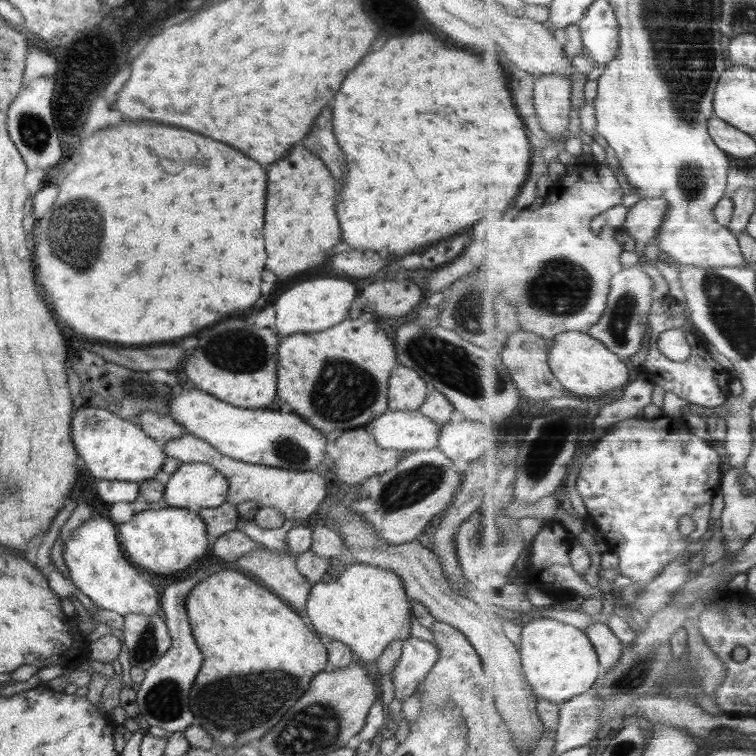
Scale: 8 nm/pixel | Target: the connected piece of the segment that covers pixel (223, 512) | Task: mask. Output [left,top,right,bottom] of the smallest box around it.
[196,502,239,544]

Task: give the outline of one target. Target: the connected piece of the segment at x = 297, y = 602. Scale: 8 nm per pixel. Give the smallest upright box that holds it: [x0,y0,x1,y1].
[236,547,313,610]

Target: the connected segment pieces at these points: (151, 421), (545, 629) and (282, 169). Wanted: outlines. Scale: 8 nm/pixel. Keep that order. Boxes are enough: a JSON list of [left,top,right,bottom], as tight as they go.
[[133,411,187,443],[515,618,604,705],[264,146,340,280]]

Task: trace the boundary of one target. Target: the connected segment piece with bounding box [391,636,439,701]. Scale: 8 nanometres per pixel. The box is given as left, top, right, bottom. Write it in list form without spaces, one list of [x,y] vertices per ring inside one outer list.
[[[410,636],[403,642],[401,657],[391,672],[392,684],[395,688],[395,699],[405,701],[414,694],[417,686],[436,664],[439,654],[437,647],[426,640]]]

